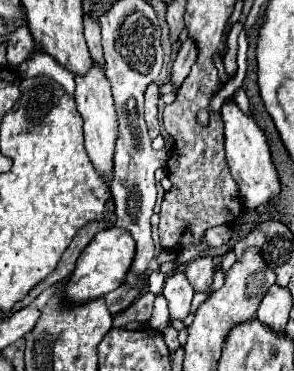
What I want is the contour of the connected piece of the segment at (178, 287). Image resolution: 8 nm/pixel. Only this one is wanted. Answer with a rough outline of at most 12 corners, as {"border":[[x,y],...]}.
{"border":[[185,272],[167,276],[161,294],[171,318],[191,312],[195,290]]}

